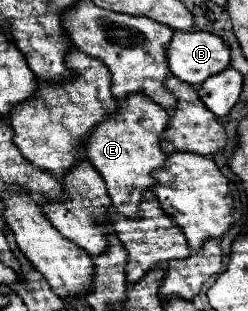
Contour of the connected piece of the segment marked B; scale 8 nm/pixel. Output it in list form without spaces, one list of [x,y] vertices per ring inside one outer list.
[[[176,31],[172,35],[172,41],[166,47],[166,61],[168,61],[168,69],[172,75],[176,75],[180,81],[186,81],[186,83],[198,87],[200,81],[204,81],[206,77],[230,67],[230,49],[214,33]]]

